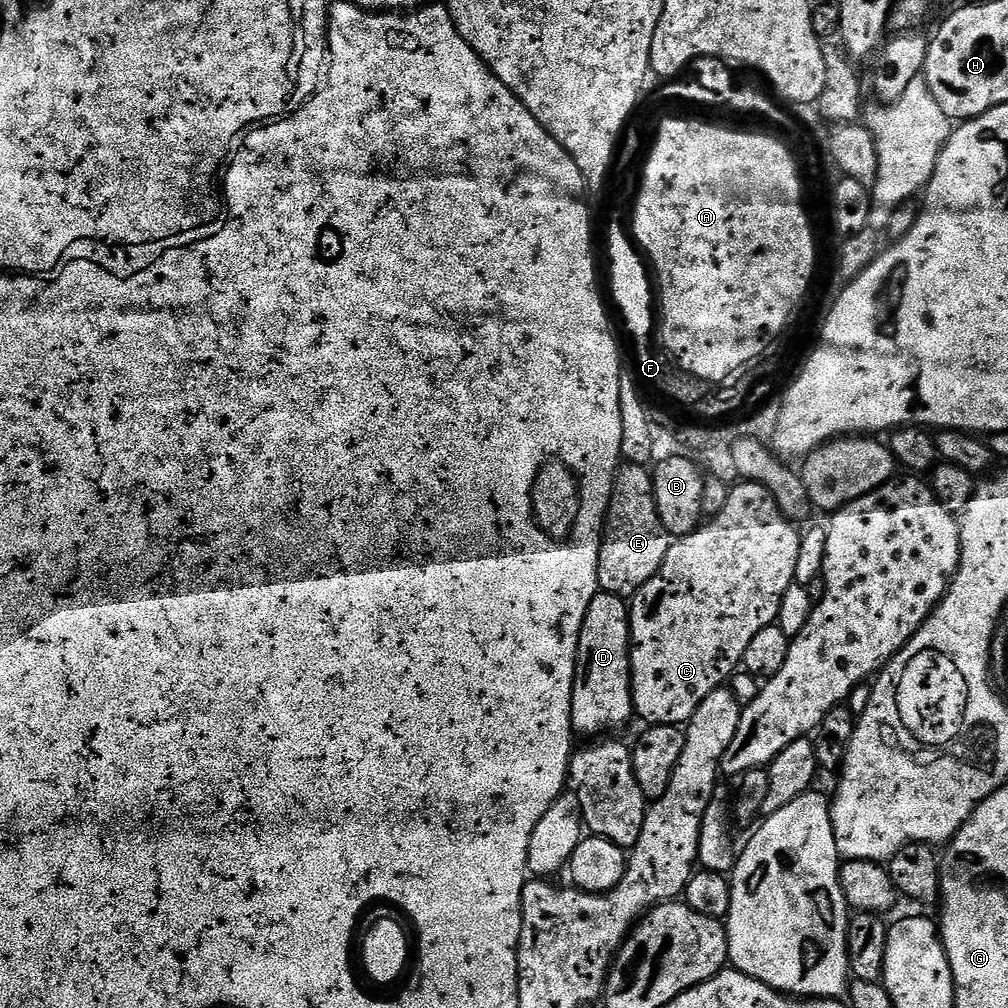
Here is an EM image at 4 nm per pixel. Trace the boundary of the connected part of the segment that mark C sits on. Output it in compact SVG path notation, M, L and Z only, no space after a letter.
M740 482L737 485L737 488L733 487L729 491L726 506L722 506L722 514L701 523L700 527L695 528L690 535L673 539L669 543L666 558L662 562L658 574L654 574L654 578L650 578L650 582L646 582L646 586L642 586L642 590L638 590L636 595L631 597L632 707L635 715L637 717L641 716L645 720L643 722L645 725L687 725L688 719L694 714L694 710L698 710L702 698L706 698L706 694L710 694L716 688L721 687L741 667L746 654L746 646L750 646L754 634L758 634L758 630L776 623L776 615L778 614L778 606L782 602L782 594L786 594L786 590L794 582L794 566L798 566L798 546L801 537L797 525L784 517L782 510L774 502L770 490L766 490L766 486L751 482Z

